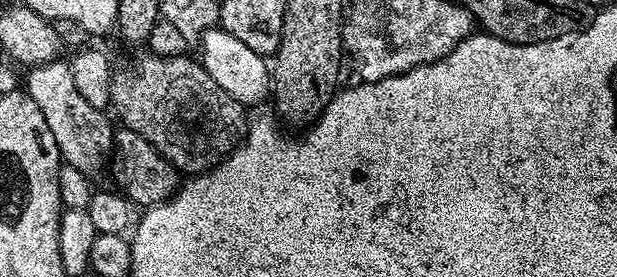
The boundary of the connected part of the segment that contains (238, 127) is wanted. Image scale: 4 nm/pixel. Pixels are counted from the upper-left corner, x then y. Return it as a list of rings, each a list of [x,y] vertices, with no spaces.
[[[143,53],[136,61],[135,68],[123,67],[120,71],[118,68],[111,77],[110,106],[119,110],[122,122],[130,131],[136,131],[138,135],[145,137],[145,141],[149,141],[149,145],[153,145],[153,149],[158,151],[176,171],[199,173],[204,170],[203,155],[214,160],[234,151],[237,140],[244,134],[248,124],[246,125],[247,119],[243,116],[244,104],[239,103],[217,85],[213,77],[204,71],[202,63],[194,58],[193,60],[187,58],[186,54],[166,59]]]

